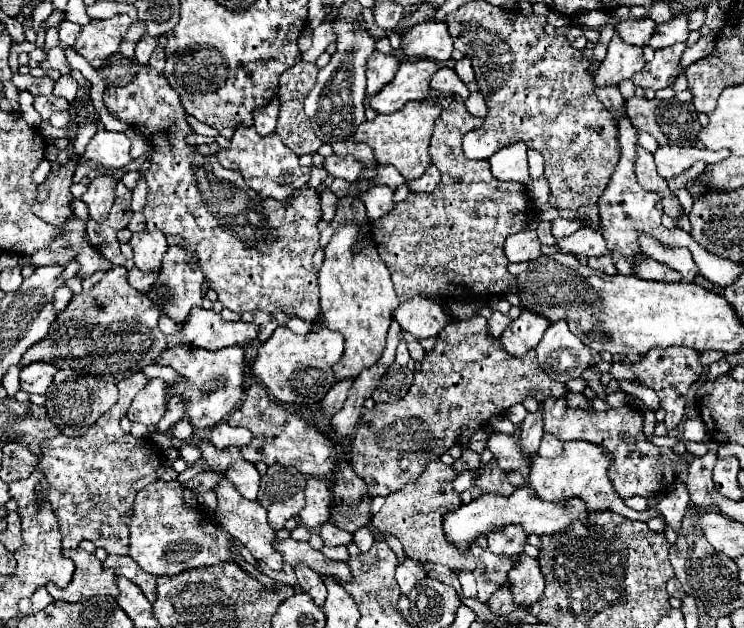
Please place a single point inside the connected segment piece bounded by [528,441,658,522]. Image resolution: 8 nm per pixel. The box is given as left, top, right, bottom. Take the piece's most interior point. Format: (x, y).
(581, 471)

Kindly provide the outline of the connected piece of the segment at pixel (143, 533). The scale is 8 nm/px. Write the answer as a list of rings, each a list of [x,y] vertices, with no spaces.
[[[154,481],[146,485],[134,499],[134,505],[130,509],[130,521],[128,521],[128,531],[130,531],[130,551],[128,555],[150,575],[162,577],[162,575],[178,575],[186,569],[194,567],[206,567],[214,565],[218,561],[230,561],[232,551],[236,549],[232,545],[232,537],[228,531],[216,527],[214,523],[208,521],[206,511],[198,507],[196,511],[188,511],[182,503],[182,485],[178,481]]]

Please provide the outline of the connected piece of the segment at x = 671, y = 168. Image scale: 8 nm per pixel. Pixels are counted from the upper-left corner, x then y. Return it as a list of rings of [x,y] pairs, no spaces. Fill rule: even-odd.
[[[658,147],[654,153],[656,171],[660,177],[670,179],[680,175],[682,171],[690,169],[696,161],[704,161],[708,165],[726,159],[728,151],[710,151],[710,149],[696,149],[696,147]]]

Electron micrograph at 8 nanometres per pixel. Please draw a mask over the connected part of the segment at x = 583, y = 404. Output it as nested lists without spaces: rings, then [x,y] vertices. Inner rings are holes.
[[[566,393],[564,399],[568,401],[570,407],[578,407],[578,409],[586,409],[586,411],[592,409],[592,403],[582,393]]]

